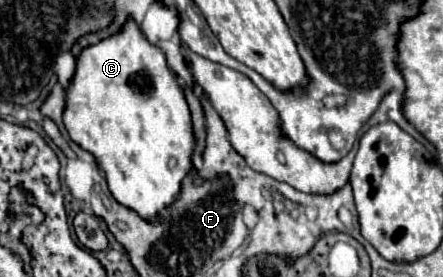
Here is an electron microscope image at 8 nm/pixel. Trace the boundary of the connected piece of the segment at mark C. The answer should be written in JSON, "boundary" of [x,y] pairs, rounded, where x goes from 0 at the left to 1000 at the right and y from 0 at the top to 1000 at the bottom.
{"boundary":[[[284,72],[262,123],[181,188],[167,274],[149,325],[140,426],[158,498],[217,570],[221,599],[235,614],[253,708],[271,736],[298,751],[330,794],[352,794],[357,765],[402,715],[397,693],[406,693],[406,664],[433,585],[438,491],[429,397],[411,318],[375,231],[370,188],[330,144],[302,72]]]}

